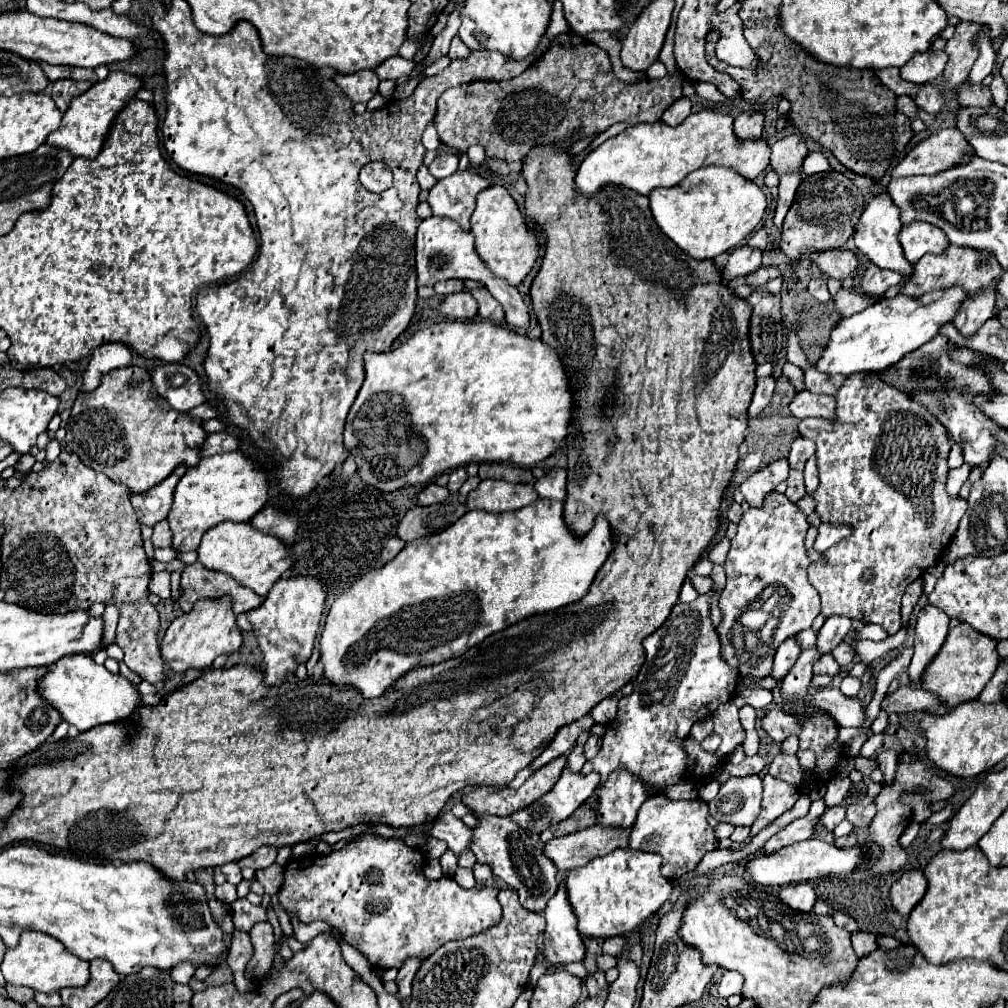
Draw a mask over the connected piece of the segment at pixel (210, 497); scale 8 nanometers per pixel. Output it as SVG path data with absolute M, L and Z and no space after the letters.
M219 453L203 457L197 467L187 469L175 489L175 501L169 511L169 527L173 533L173 549L177 553L193 551L201 535L221 521L247 521L263 509L267 501L267 475L243 453Z

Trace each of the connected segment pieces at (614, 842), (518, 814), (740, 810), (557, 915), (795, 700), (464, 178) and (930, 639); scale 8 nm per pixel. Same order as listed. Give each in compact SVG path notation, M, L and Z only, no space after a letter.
M587 827L583 831L575 831L563 837L555 837L545 845L545 855L563 875L569 869L583 867L591 859L611 853L617 847L625 847L629 839L629 829L615 831L611 827Z
M563 769L559 781L555 783L555 787L553 787L547 795L543 795L541 799L537 799L535 803L531 803L529 807L525 807L525 809L521 809L521 811L515 811L515 813L511 815L511 819L513 819L515 823L519 823L519 827L523 827L525 831L541 833L541 831L545 831L547 827L551 827L551 825L567 819L579 805L583 805L583 803L593 795L593 791L597 789L599 781L601 781L601 777L599 777L595 771L593 771L591 775L581 775L581 773L571 773L569 769Z
M759 775L731 777L721 785L717 797L709 803L709 813L717 821L731 825L751 825L761 809L763 783Z
M563 881L559 885L559 891L549 899L543 915L547 921L545 951L535 959L529 979L530 987L536 985L548 966L581 961L585 955L583 939L575 927L575 911L571 911L571 903L567 903Z
M815 647L801 651L795 667L791 667L791 671L781 681L781 697L801 715L805 715L805 707L801 701L807 697L807 689L813 677L811 667L819 657L821 653Z
M457 171L451 177L439 179L429 191L429 205L435 215L457 221L465 231L475 209L475 195L491 183L473 171Z
M927 605L919 613L915 623L915 655L907 671L909 681L913 685L921 683L925 667L935 659L935 655L943 647L947 631L949 631L947 627L949 627L949 617L943 615L943 611L939 611L937 607Z

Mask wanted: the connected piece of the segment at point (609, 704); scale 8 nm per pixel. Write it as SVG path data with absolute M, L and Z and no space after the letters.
M603 699L599 705L595 705L591 709L591 717L595 719L595 723L609 723L611 719L615 719L617 715L617 699Z

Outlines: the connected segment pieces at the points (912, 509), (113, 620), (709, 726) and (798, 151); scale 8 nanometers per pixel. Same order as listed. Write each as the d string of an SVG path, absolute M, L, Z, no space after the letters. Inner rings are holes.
M861 371L849 375L833 397L837 403L835 419L807 417L799 423L799 433L801 437L813 439L817 445L819 489L813 493L817 503L815 511L825 523L849 523L853 535L823 553L819 561L811 563L807 577L821 595L821 613L825 617L867 617L865 621L877 623L889 635L895 635L901 629L901 597L905 587L935 565L935 557L943 555L957 531L959 519L967 511L965 499L951 497L945 491L951 437L935 415L905 391L885 383L879 373ZM867 569L873 571L871 579L863 579Z
M107 605L103 613L103 647L115 641L115 627L119 619L119 609L115 605Z
M703 719L703 721L697 721L695 727L691 729L691 739L701 743L711 733L713 733L713 721L711 719Z
M803 135L783 137L771 147L771 169L777 175L785 175L787 171L801 171L805 155L807 145Z

